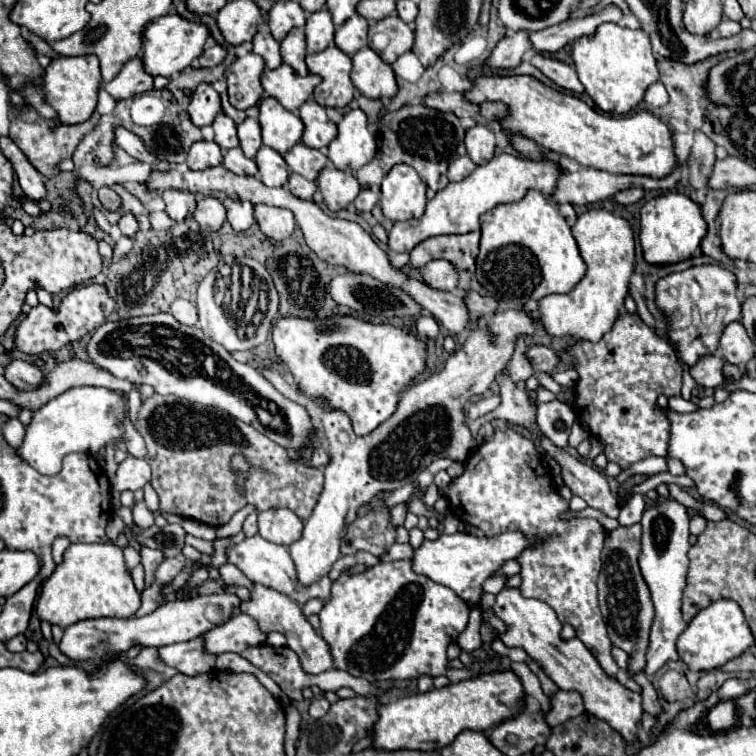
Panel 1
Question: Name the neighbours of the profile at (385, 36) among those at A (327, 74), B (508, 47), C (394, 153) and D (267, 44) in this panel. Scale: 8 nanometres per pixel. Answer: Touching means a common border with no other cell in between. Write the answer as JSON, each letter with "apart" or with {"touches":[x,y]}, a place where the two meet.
{"A":"apart","B":"apart","C":"apart","D":"apart"}

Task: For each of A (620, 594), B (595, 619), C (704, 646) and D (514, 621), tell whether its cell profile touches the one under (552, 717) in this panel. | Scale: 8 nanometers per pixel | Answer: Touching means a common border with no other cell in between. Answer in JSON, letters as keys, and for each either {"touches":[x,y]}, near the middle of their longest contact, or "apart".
{"A":"apart","B":"apart","C":"apart","D":{"touches":[575,692]}}

